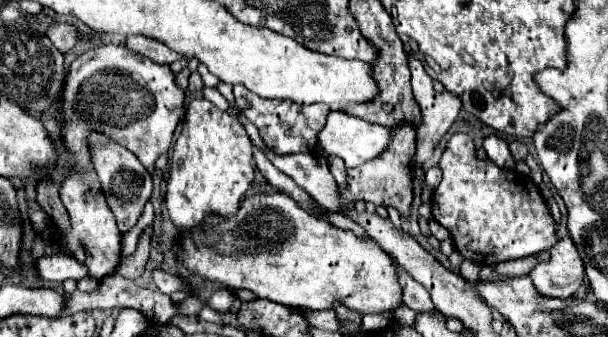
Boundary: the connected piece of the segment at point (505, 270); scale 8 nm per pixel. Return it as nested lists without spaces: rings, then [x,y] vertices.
[[[526,256],[522,260],[508,260],[508,262],[502,262],[502,264],[494,264],[494,272],[498,276],[526,276],[536,264],[538,264],[538,256]]]

